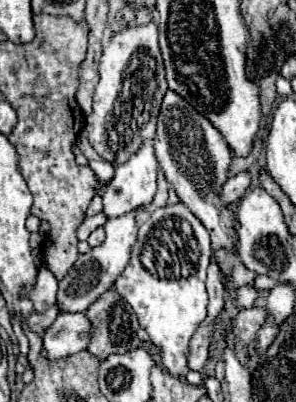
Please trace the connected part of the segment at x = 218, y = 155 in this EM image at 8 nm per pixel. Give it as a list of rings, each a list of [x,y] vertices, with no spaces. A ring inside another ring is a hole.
[[[168,88],[158,116],[158,132],[154,138],[154,152],[160,168],[166,174],[166,180],[174,186],[178,198],[202,220],[206,230],[212,236],[212,250],[218,260],[222,260],[224,276],[230,276],[230,288],[240,288],[254,282],[254,272],[246,272],[236,254],[236,230],[234,230],[234,212],[224,206],[218,198],[220,184],[228,180],[228,166],[232,160],[230,148],[224,136],[212,126],[212,122],[196,112],[180,94]]]

